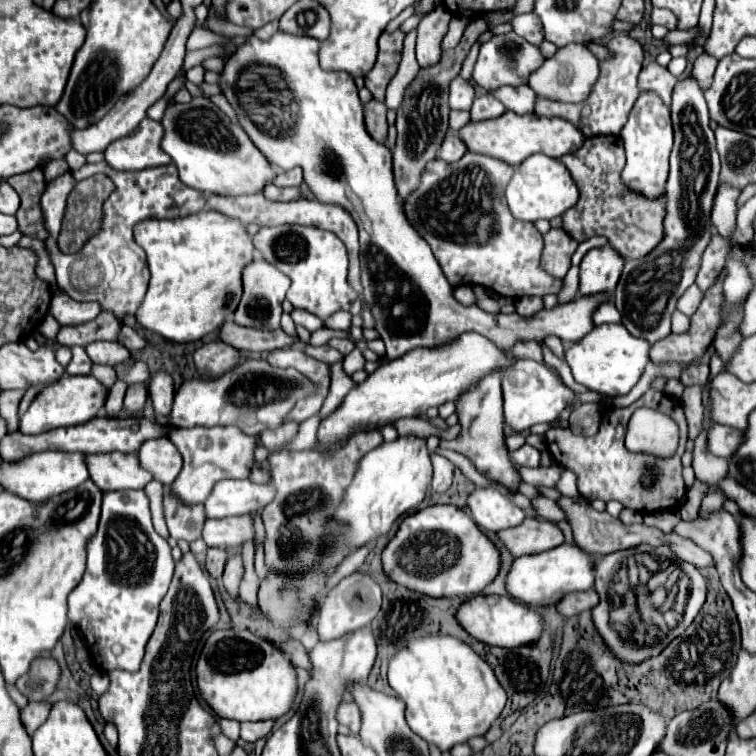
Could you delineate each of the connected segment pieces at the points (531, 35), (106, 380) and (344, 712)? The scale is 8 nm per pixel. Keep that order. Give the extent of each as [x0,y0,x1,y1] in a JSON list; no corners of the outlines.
[[512,12,544,46],[92,364,117,389],[336,702,360,734]]

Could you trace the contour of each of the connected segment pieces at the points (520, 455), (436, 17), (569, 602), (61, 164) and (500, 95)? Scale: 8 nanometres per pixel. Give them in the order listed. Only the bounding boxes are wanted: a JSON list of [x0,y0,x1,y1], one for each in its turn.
[[510,444,540,468],[416,6,450,66],[556,590,598,618],[44,158,68,182],[494,86,536,114]]

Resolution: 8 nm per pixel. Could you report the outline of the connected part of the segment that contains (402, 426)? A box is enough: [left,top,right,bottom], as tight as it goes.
[392,418,442,436]

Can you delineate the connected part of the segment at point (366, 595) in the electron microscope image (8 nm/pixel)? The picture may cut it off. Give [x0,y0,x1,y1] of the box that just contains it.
[318,572,382,642]

